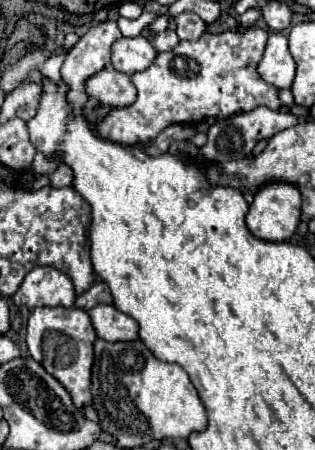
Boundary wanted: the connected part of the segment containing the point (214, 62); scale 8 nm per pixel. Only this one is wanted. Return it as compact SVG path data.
M250 27L246 33L226 31L220 35L204 33L198 41L180 41L176 49L158 53L154 63L132 75L138 97L132 105L112 109L96 123L100 137L120 145L140 145L174 123L196 123L206 117L230 117L240 111L252 111L260 105L280 109L278 89L260 79L256 65L264 53L268 33L262 27Z

